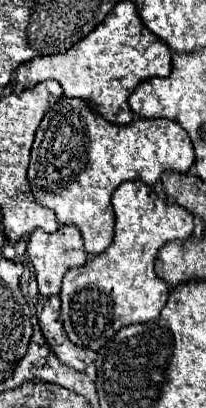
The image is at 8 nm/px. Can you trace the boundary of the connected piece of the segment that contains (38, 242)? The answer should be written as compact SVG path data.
M61 226L57 232L47 234L47 232L39 232L35 230L29 236L27 242L27 254L31 258L31 264L35 266L35 276L37 276L37 284L39 284L39 294L43 298L51 298L51 296L59 296L61 292L61 282L63 276L67 274L67 270L75 268L75 266L83 266L87 262L87 254L83 252L83 240L79 236L79 230L75 226Z

